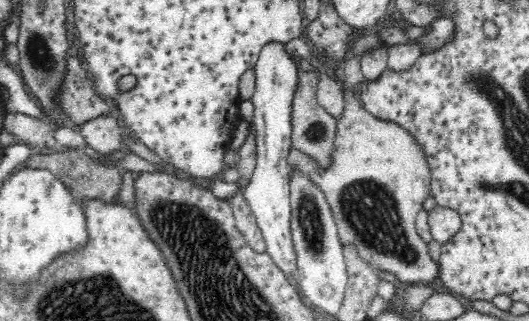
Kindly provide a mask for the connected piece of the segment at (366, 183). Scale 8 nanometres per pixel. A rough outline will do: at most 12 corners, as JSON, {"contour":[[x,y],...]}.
{"contour":[[352,91],[323,171],[341,242],[401,282],[440,286],[415,224],[424,145]]}

